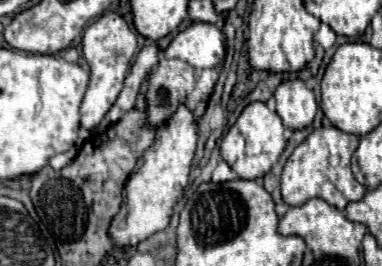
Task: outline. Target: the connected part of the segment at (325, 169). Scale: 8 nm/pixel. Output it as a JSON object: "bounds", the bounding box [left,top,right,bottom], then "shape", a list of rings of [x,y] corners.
{"bounds":[280,125,366,211],"shape":[[[334,125],[314,129],[288,157],[282,175],[280,175],[280,187],[282,187],[282,199],[296,207],[312,197],[322,197],[332,207],[344,211],[344,207],[350,201],[360,201],[360,197],[366,193],[366,189],[356,181],[350,159],[356,151],[358,135],[340,131]]]}

